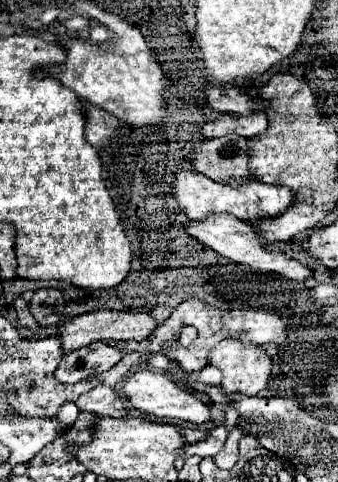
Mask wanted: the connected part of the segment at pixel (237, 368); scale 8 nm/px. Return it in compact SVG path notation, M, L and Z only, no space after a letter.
M228 338L212 348L208 366L216 366L222 372L220 384L226 392L256 396L268 386L272 360L258 346L246 346Z

